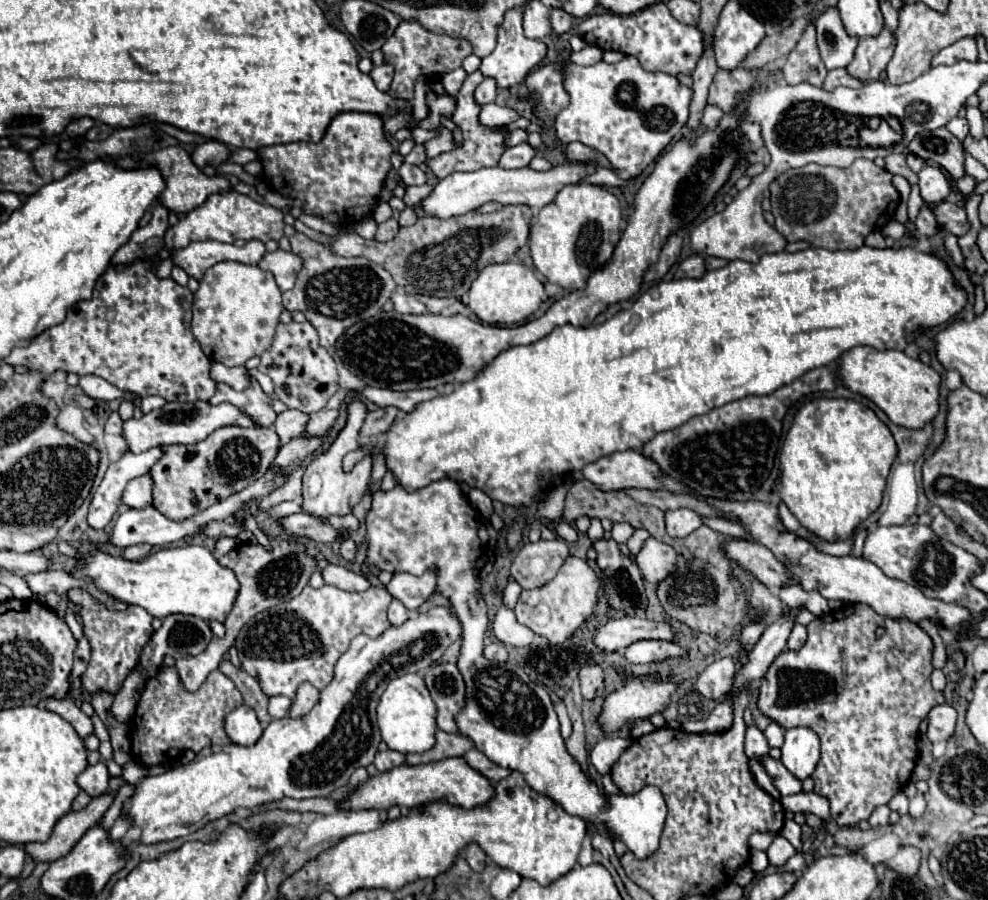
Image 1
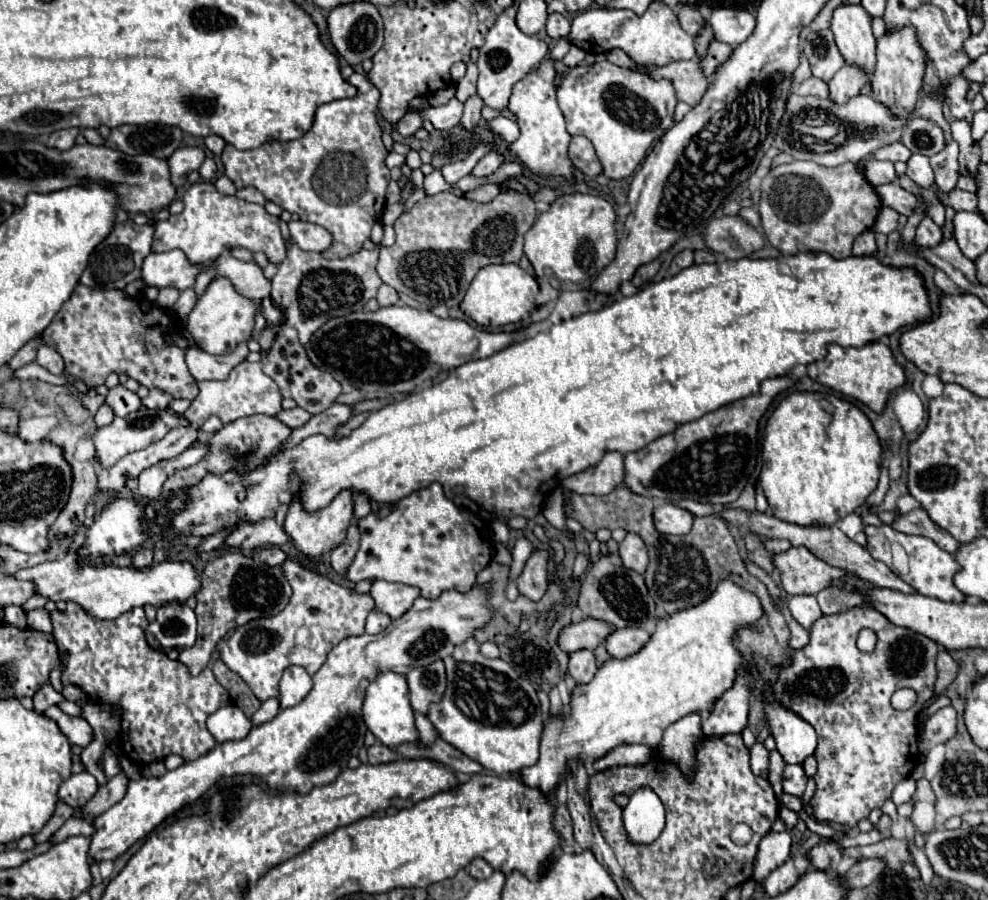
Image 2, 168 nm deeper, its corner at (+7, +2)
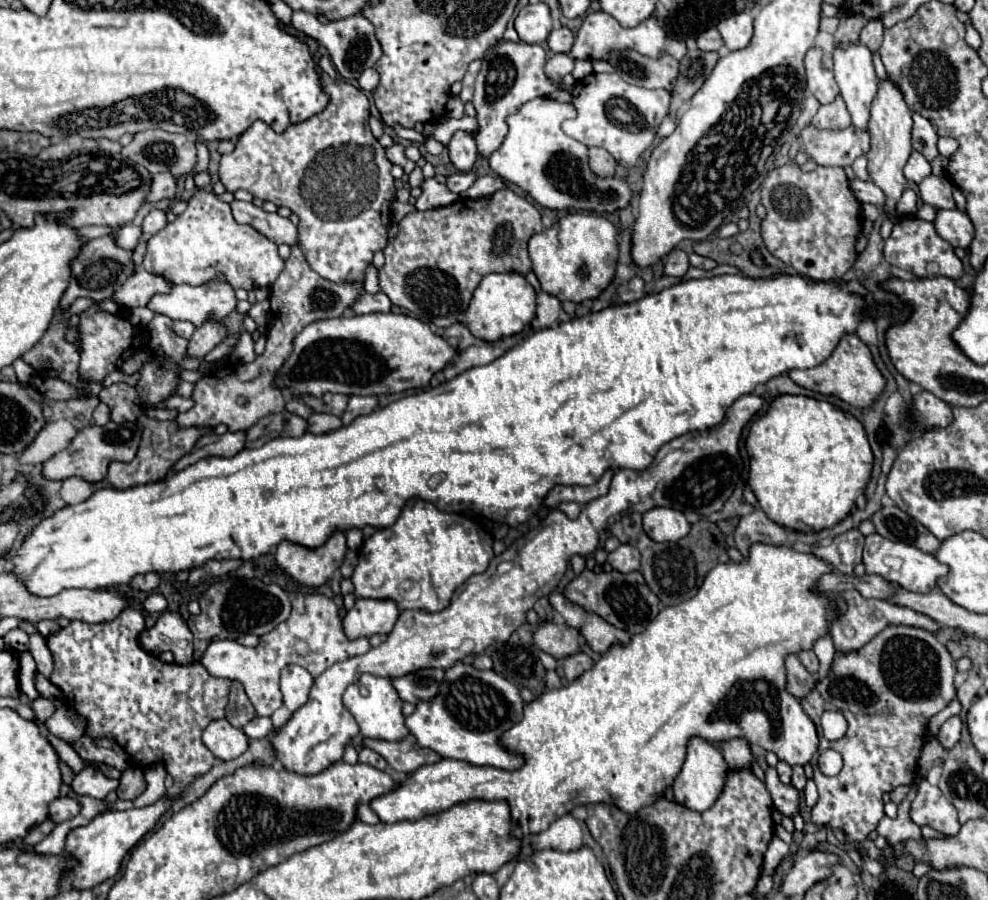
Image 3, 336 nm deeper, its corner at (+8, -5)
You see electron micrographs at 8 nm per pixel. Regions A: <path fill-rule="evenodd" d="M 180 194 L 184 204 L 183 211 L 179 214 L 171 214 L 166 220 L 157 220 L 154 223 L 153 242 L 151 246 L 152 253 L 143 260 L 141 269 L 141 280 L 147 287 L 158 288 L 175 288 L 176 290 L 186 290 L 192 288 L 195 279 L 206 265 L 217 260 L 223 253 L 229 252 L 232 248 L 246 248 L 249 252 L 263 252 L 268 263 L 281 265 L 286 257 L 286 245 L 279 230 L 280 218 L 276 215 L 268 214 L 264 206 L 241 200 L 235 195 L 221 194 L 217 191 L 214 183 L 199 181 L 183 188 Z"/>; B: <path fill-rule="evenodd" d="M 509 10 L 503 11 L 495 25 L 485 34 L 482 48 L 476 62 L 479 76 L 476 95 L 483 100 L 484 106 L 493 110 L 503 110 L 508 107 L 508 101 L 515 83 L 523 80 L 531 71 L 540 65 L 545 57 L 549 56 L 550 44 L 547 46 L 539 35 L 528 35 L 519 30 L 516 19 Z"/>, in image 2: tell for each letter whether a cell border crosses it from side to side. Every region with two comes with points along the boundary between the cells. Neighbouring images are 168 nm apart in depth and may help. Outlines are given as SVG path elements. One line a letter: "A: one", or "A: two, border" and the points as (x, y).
A: two, border (152, 253), (177, 248), (182, 251), (192, 265), (205, 265)
B: one

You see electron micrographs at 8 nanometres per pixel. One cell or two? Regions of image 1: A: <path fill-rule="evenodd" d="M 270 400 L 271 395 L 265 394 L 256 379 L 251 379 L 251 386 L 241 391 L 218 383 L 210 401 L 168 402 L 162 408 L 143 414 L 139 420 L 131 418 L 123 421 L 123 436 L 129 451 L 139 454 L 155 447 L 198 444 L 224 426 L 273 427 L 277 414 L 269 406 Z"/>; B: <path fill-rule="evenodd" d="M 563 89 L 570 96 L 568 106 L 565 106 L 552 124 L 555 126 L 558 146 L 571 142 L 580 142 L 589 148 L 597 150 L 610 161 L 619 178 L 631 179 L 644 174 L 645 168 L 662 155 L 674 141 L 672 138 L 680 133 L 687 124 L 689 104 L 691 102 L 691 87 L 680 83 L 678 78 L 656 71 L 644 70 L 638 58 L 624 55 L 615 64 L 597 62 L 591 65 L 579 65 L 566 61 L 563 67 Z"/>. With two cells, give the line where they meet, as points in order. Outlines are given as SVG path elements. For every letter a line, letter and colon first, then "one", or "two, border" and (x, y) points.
A: two, border (209, 401), (215, 404), (221, 401), (233, 403), (259, 425)
B: one

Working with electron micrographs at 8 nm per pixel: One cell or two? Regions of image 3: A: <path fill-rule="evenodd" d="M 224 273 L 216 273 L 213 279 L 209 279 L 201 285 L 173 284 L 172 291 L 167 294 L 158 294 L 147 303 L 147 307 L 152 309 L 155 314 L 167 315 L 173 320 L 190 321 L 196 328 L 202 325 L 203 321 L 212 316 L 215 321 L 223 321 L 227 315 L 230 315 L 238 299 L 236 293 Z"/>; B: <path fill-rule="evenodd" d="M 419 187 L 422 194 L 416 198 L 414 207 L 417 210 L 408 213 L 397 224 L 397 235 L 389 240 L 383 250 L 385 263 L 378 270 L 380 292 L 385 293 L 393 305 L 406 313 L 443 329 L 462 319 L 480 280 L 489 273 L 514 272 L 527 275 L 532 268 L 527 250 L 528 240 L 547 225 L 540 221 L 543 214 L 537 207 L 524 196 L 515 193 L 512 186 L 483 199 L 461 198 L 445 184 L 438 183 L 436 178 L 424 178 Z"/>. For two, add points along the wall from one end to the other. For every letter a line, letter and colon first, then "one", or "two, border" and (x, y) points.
A: one
B: two, border (460, 197), (444, 206), (417, 210)

